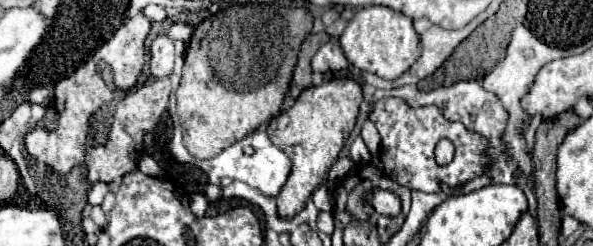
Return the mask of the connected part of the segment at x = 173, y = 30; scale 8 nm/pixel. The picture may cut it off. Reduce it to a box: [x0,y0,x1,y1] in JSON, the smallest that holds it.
[165,24,193,42]

